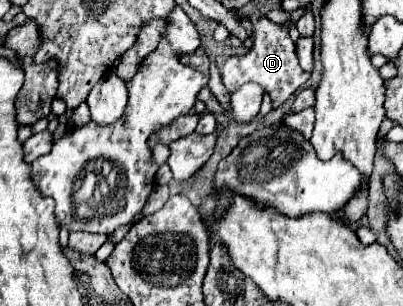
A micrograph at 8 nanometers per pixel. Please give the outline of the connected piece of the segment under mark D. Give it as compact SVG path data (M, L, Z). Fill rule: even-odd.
M261 17L253 26L253 48L245 54L237 54L229 58L223 66L223 84L233 94L239 90L245 82L257 82L263 86L265 92L269 92L273 100L273 108L281 106L299 86L303 86L309 80L309 72L303 72L297 56L295 56L295 42L289 38L289 30L295 26L293 20L287 20L285 24L275 24L266 17Z

